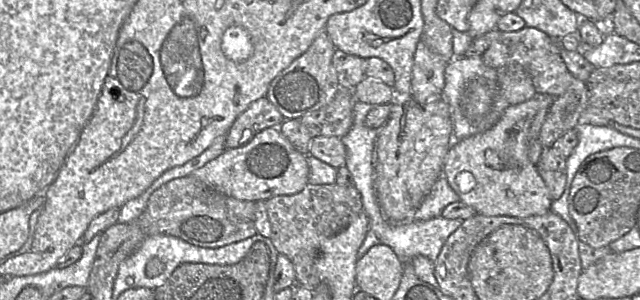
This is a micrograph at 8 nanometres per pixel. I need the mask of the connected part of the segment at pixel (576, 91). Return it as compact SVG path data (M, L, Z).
M573 79L566 91L554 98L542 124L539 138L543 147L552 147L554 142L571 129L575 129L583 110L588 107L586 84Z

